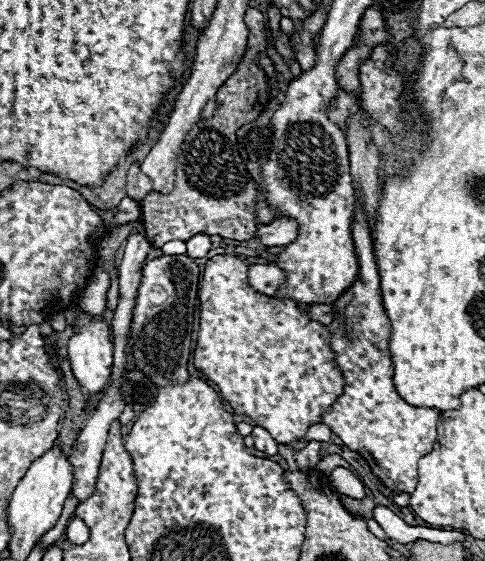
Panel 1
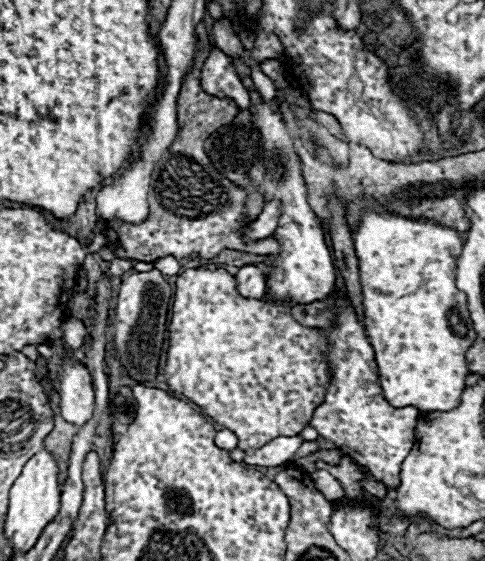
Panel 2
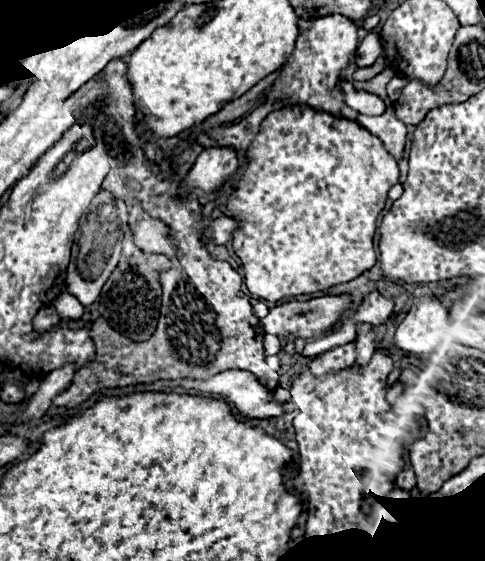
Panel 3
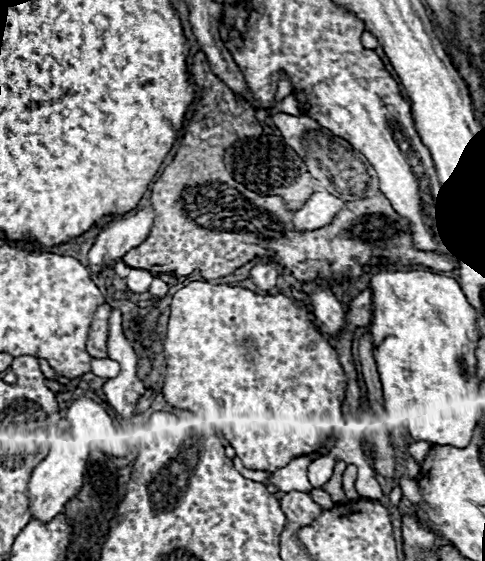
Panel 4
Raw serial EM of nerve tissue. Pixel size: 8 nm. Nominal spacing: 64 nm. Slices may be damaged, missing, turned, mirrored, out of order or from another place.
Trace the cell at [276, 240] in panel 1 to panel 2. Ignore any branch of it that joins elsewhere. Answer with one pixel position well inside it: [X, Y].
[266, 226]

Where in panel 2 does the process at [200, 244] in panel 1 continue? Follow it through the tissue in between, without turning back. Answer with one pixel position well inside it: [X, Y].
[168, 265]

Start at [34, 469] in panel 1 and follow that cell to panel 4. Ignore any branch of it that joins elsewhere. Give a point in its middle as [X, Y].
[58, 479]

